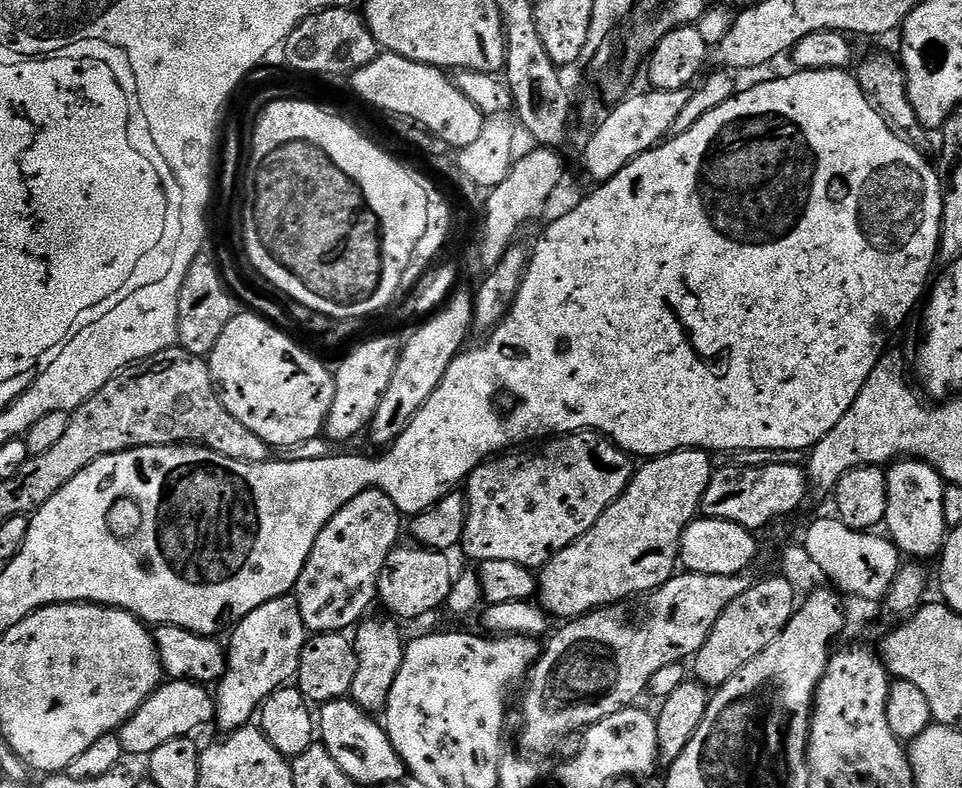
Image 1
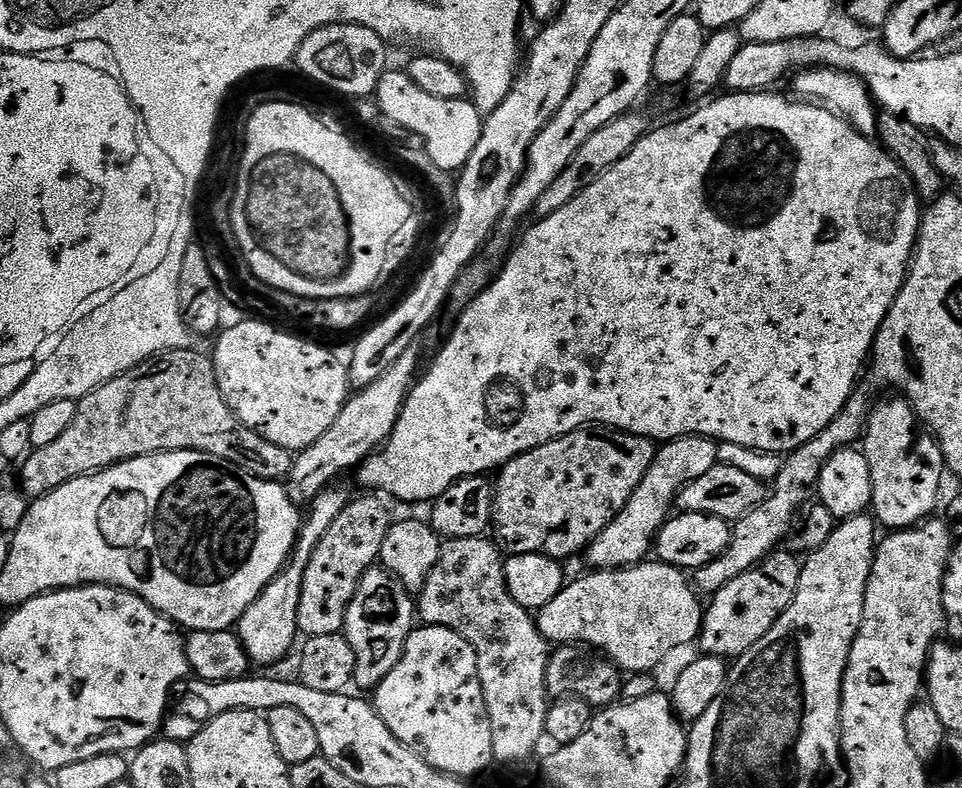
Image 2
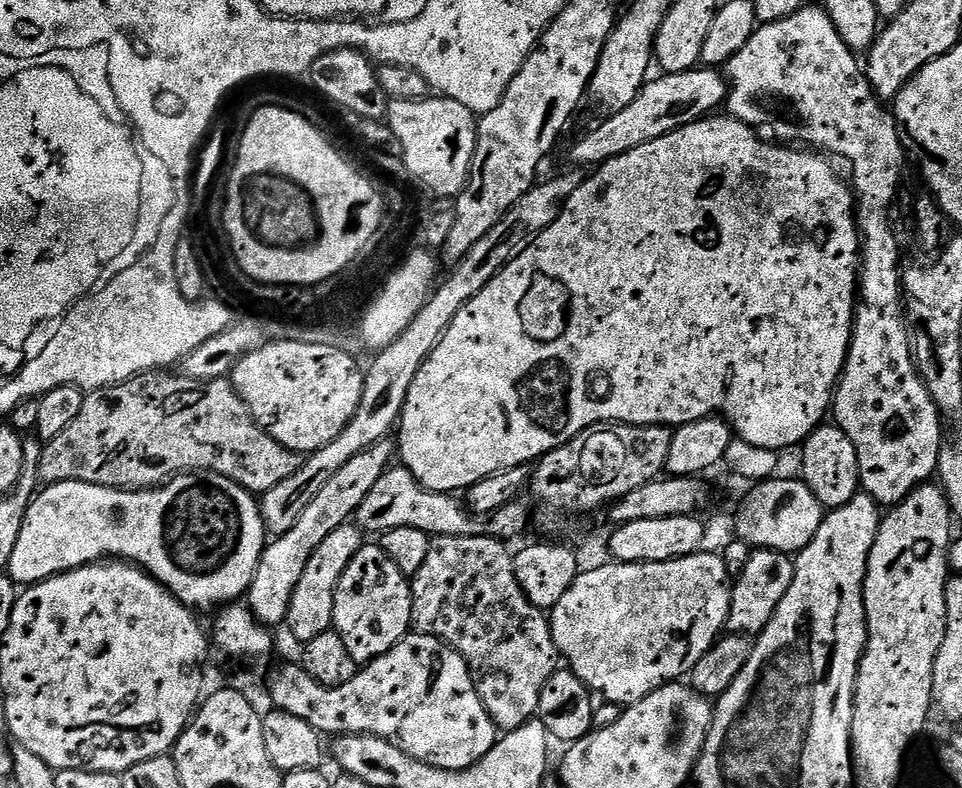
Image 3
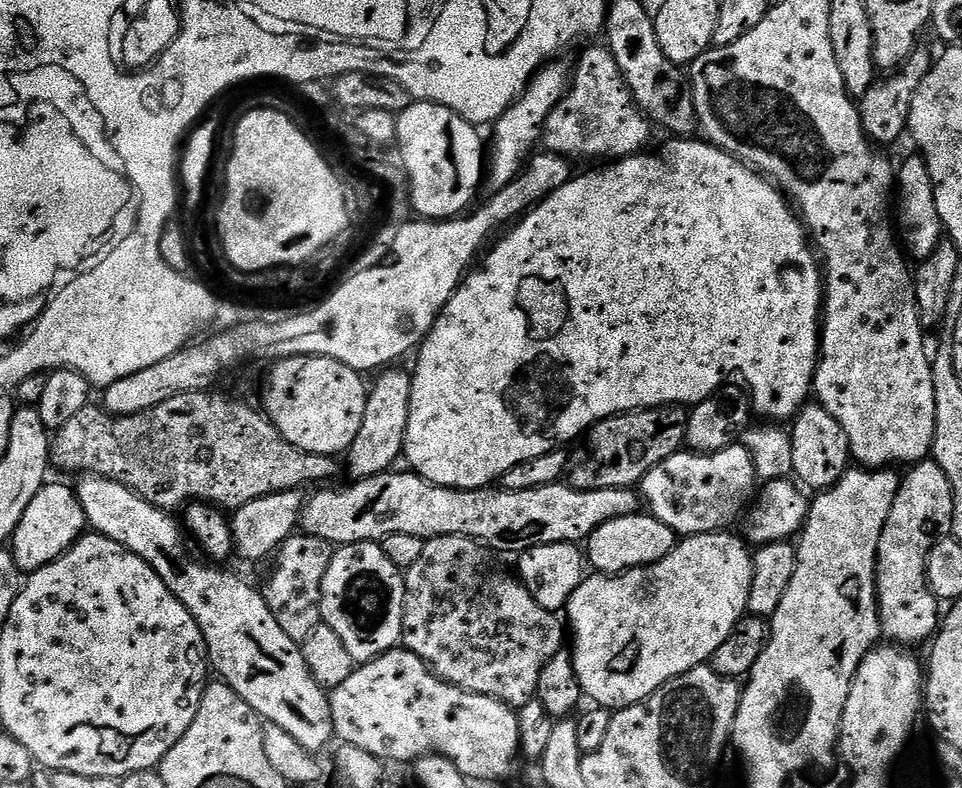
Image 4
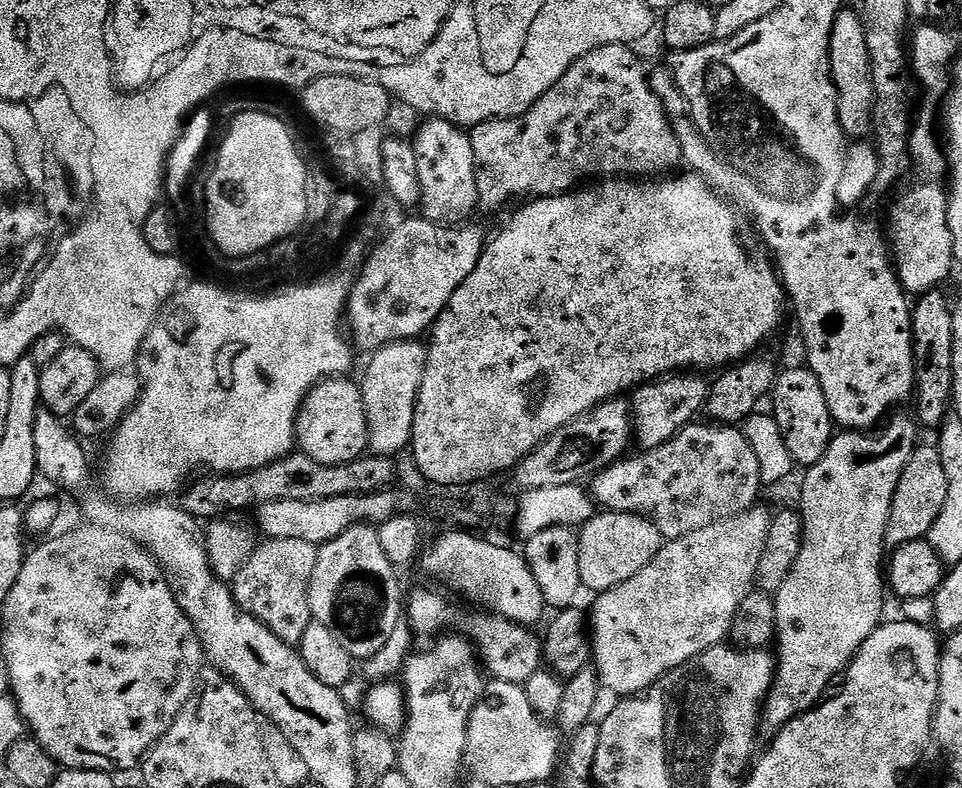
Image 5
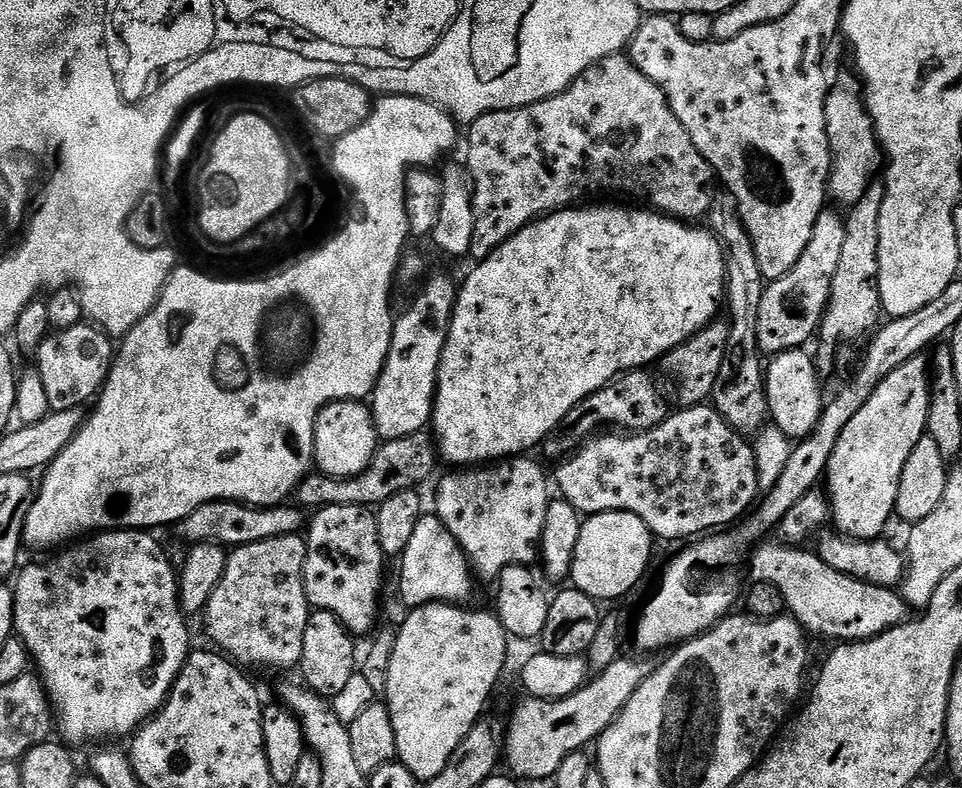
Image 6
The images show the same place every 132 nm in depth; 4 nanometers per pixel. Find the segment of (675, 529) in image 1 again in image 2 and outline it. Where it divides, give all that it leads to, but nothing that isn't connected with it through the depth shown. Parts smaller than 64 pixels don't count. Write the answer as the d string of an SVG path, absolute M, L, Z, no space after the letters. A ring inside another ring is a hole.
M683 436L677 440L661 443L657 447L656 457L650 466L650 470L646 470L646 478L642 478L642 482L634 490L630 502L619 512L616 519L608 525L608 528L602 530L602 534L598 534L598 538L588 545L586 557L588 556L589 562L592 563L591 567L596 570L615 570L617 568L630 568L641 563L647 557L644 556L647 552L649 555L650 538L655 537L662 521L669 515L668 507L671 509L675 505L677 494L687 484L694 482L694 478L702 478L702 474L714 470L714 466L720 463L719 449L720 444L717 441L705 436Z

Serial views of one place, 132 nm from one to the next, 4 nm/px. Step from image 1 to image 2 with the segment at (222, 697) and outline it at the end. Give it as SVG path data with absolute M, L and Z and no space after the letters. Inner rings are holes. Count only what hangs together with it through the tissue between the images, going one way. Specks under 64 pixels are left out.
M329 486L313 498L303 517L300 533L296 535L296 545L292 548L292 554L284 569L272 579L266 590L262 590L262 594L258 594L258 598L246 610L246 614L242 614L238 635L240 644L248 652L249 661L253 665L278 663L291 650L292 643L295 642L296 636L298 637L298 602L302 602L302 574L306 574L306 566L310 566L310 557L314 554L318 542L322 542L322 534L330 530L330 525L337 520L338 514L342 514L342 510L346 510L350 499L350 493L346 489L336 487Z

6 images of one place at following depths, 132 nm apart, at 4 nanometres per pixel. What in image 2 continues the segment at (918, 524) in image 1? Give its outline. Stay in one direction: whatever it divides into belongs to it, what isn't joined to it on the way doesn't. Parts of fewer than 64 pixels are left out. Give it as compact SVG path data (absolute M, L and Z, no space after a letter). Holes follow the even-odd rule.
M896 399L900 400L879 401L873 407L862 437L872 483L870 512L884 530L914 528L929 519L940 500L940 483L946 477L944 455L936 437L925 431L907 399Z

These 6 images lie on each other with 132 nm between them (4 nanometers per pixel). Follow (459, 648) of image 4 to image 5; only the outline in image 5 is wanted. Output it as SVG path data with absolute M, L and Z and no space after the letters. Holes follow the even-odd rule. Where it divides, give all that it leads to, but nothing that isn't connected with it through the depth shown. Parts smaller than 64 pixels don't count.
M420 588L412 596L412 601L406 604L406 620L412 623L412 628L420 636L432 636L428 638L436 638L441 635L452 623L456 623L461 633L474 645L475 651L478 653L479 659L482 661L483 667L486 669L487 675L492 680L501 680L502 682L510 682L511 684L519 684L523 686L525 682L535 673L541 671L540 664L546 657L546 648L540 640L535 636L531 627L523 624L517 624L512 620L495 614L489 614L484 610L472 610L474 612L467 616L464 612L456 612L456 608L444 596L439 596L436 592L431 592L428 588Z

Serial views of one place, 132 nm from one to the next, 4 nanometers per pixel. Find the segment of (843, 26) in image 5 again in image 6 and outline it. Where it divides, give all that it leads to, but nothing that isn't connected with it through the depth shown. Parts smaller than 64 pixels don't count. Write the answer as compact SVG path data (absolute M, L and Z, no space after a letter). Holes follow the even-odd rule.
M851 71L835 77L826 98L826 134L832 151L832 172L828 175L827 195L841 209L847 210L866 194L869 186L881 175L882 149L876 139L876 127L864 104L862 85Z

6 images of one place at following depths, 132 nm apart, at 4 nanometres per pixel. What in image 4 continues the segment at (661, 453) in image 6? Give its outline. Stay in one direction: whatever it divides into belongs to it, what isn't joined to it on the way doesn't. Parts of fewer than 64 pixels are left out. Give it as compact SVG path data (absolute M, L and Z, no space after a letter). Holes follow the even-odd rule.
M740 442L717 452L681 450L646 473L640 479L638 491L647 511L666 526L670 526L670 530L676 533L677 537L728 530L733 527L731 524L736 519L739 521L745 515L746 509L757 495L758 481L754 470L754 458L750 458L750 454Z

